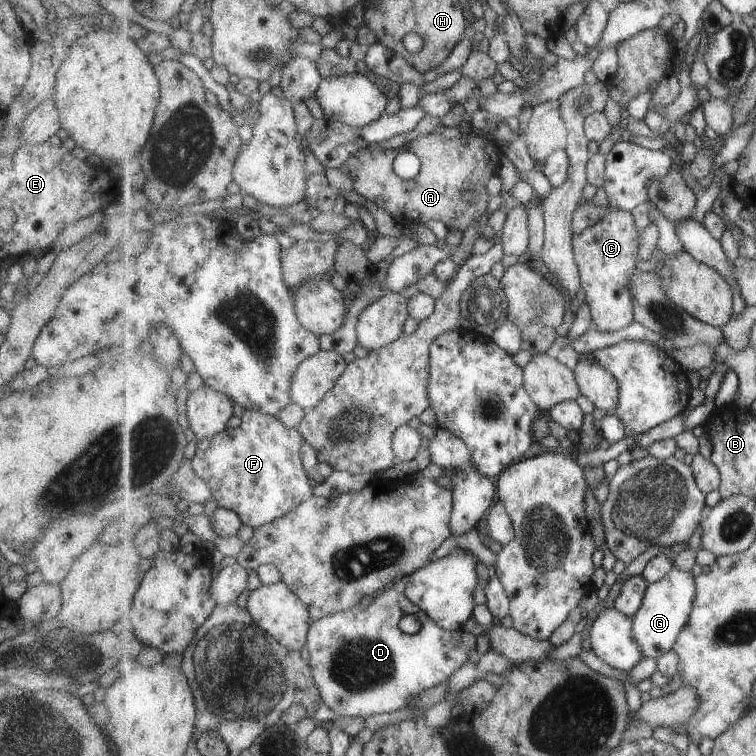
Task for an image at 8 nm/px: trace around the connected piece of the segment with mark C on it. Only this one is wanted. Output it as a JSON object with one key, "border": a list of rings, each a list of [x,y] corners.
{"border":[[[610,209],[593,225],[573,235],[575,260],[581,272],[585,301],[590,307],[592,322],[601,332],[617,332],[636,321],[631,292],[631,278],[637,270],[641,229],[631,211]]]}

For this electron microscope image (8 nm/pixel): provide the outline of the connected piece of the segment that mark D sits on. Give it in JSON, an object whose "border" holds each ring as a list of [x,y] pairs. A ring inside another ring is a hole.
{"border":[[[393,586],[378,594],[365,610],[361,606],[355,606],[345,612],[327,614],[315,622],[311,620],[310,624],[306,646],[308,662],[315,682],[320,687],[324,703],[339,716],[367,718],[372,714],[392,713],[404,709],[409,704],[409,698],[415,698],[421,692],[449,680],[453,673],[468,662],[469,650],[477,648],[479,643],[479,636],[466,633],[462,628],[441,628],[413,604],[405,592],[396,592]],[[407,616],[413,616],[420,623],[420,629],[415,634],[406,634],[399,628],[400,620]]]}

